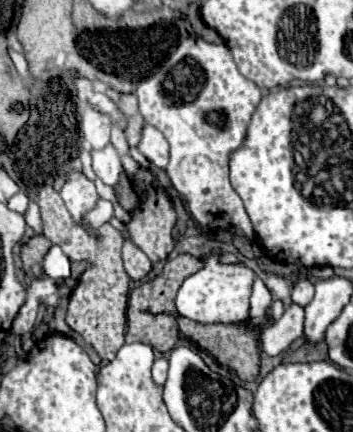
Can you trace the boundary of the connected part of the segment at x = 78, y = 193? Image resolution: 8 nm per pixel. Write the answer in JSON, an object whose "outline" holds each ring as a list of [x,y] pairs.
{"outline":[[[71,170],[67,172],[65,176],[65,184],[63,188],[59,190],[73,222],[81,228],[85,228],[85,232],[93,238],[99,238],[97,230],[93,226],[89,226],[83,218],[87,212],[91,212],[97,202],[99,202],[99,194],[97,194],[97,188],[95,188],[95,182],[89,180],[81,170]]]}

